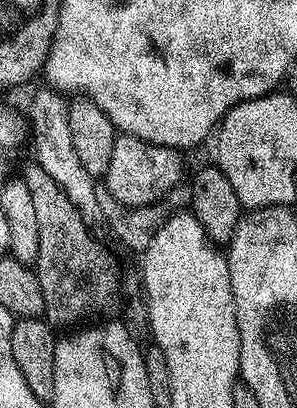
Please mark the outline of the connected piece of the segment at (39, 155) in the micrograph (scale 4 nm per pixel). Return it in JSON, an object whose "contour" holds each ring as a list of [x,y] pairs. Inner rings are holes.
{"contour":[[[52,90],[38,92],[30,100],[30,116],[28,126],[32,131],[32,144],[34,140],[33,159],[56,182],[64,194],[73,204],[79,206],[96,205],[96,182],[80,166],[76,152],[72,150],[72,130],[68,130],[68,114],[70,113],[67,101],[59,98]],[[63,100],[63,101],[62,101]]]}

